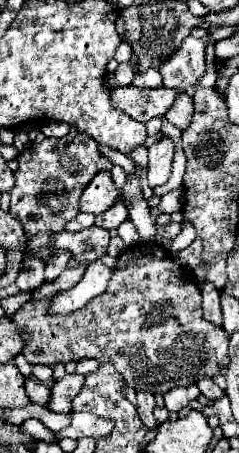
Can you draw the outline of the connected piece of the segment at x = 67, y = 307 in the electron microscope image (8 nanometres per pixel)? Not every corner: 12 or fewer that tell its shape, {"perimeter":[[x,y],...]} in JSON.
{"perimeter":[[93,261],[75,287],[57,291],[51,315],[69,315],[107,289],[115,269]]}

